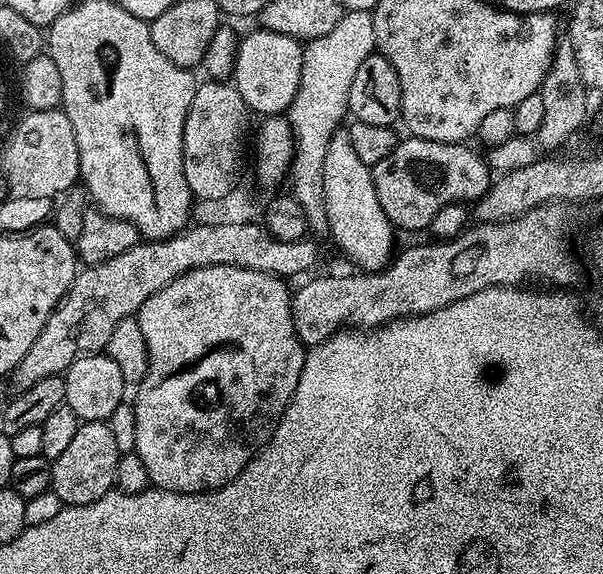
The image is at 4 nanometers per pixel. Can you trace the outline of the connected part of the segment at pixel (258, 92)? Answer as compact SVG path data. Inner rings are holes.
M257 27L255 31L246 38L244 36L237 46L234 85L253 113L260 112L261 117L279 116L287 113L288 107L294 102L294 96L298 94L304 44L286 34L271 32L262 27Z

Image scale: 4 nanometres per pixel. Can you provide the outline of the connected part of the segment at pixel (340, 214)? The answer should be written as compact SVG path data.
M338 130L330 138L330 146L326 150L326 162L322 165L322 186L326 189L326 218L328 219L327 235L356 263L357 269L366 272L381 272L388 267L394 259L392 247L396 244L397 229L392 227L390 218L386 218L386 210L382 210L382 202L378 202L378 190L374 190L372 169L358 153L350 142L347 130Z

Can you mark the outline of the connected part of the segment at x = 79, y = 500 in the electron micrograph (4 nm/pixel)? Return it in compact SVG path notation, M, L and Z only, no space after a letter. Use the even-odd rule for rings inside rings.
M103 420L81 423L78 434L66 445L66 451L52 461L51 495L56 495L61 505L89 504L113 491L116 467L122 460L118 446L114 446L114 434Z

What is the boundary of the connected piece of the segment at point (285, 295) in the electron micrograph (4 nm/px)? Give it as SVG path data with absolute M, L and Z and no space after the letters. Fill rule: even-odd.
M206 266L195 268L170 282L170 286L162 286L158 294L150 294L146 302L142 302L140 311L134 319L138 326L142 326L142 338L146 338L148 351L148 373L146 378L135 389L136 421L138 434L136 435L135 459L140 459L144 472L149 476L151 483L166 492L211 492L223 488L230 483L242 469L247 466L253 456L272 439L272 431L280 421L280 415L292 401L294 390L298 386L298 378L302 374L302 366L306 355L306 346L298 338L294 330L292 318L293 293L283 279L271 276L258 270L246 270L242 266Z

